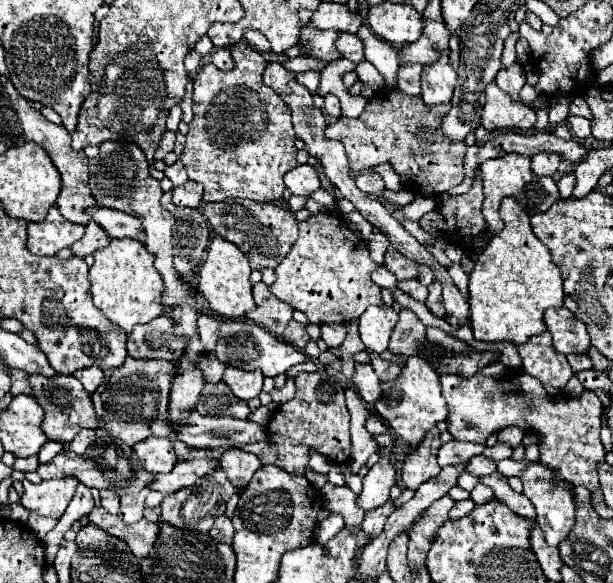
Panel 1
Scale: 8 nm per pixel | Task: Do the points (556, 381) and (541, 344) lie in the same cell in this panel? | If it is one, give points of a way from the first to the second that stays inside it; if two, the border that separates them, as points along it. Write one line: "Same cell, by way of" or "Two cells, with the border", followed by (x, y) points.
Same cell, by way of (555, 364)

